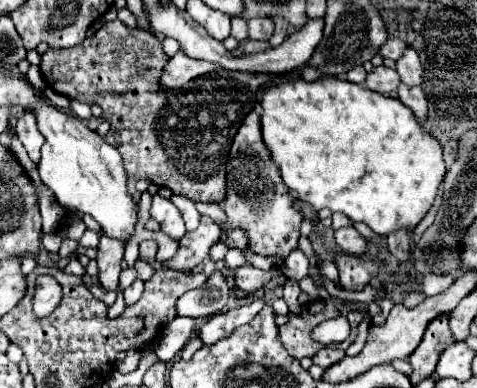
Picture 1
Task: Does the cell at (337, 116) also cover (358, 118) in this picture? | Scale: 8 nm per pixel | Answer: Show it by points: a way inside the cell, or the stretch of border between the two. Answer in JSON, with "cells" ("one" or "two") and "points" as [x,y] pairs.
{"cells":"one","points":[[340,113]]}

